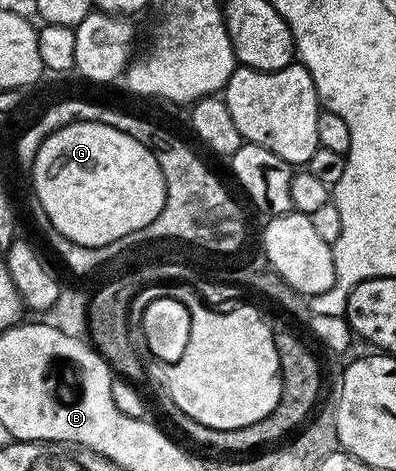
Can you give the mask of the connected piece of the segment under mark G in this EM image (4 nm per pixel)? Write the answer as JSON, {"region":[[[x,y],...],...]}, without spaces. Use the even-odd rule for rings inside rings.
{"region":[[[92,117],[86,121],[71,123],[54,133],[50,133],[50,137],[46,137],[46,141],[42,141],[42,145],[34,157],[30,174],[32,174],[32,191],[36,194],[36,199],[40,202],[45,217],[48,218],[49,224],[47,226],[53,231],[62,233],[62,237],[66,237],[70,242],[76,243],[80,247],[110,245],[119,239],[132,237],[135,231],[136,234],[143,232],[144,227],[153,223],[158,217],[158,213],[162,213],[162,205],[166,201],[166,185],[162,177],[162,169],[158,169],[158,161],[154,161],[154,153],[150,153],[150,149],[146,149],[146,145],[142,145],[142,141],[134,141],[134,137],[130,137],[130,133],[122,133],[122,129],[114,129],[103,121],[96,120],[95,123],[95,118]]]}

